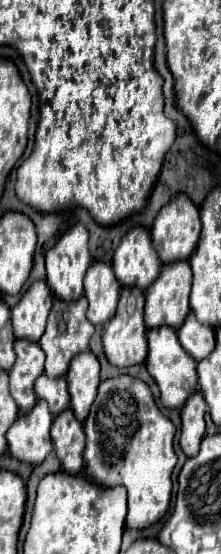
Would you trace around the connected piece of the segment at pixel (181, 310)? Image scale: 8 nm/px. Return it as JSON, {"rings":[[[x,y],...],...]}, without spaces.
{"rings":[[[174,261],[162,265],[154,285],[146,291],[144,323],[148,329],[168,325],[178,329],[190,311],[188,295],[192,285],[192,269],[188,261]]]}

